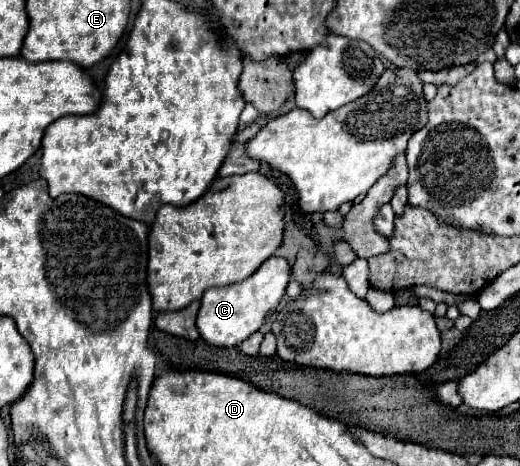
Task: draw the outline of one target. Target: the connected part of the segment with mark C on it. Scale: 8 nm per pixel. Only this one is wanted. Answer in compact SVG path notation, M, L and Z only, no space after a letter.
M273 256L247 280L239 284L209 288L203 294L199 316L197 316L197 328L199 328L201 338L211 346L223 346L223 348L241 344L253 332L257 332L263 326L265 316L277 308L289 280L291 280L289 262L285 258Z

